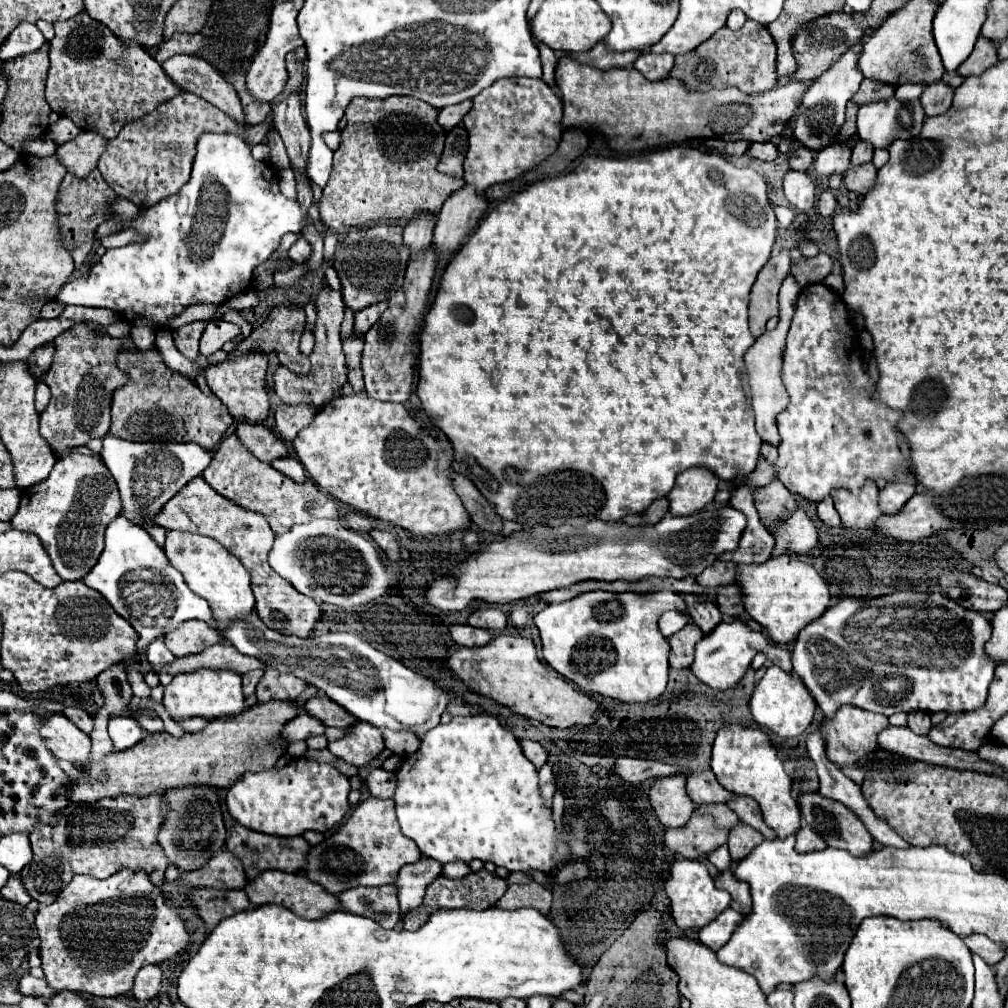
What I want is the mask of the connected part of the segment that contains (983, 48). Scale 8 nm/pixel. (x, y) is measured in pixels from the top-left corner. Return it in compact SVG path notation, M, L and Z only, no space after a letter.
M979 37L979 41L975 43L975 49L973 53L969 55L969 59L965 59L957 73L963 75L963 77L971 77L971 75L979 75L983 73L985 69L993 67L999 63L999 57L997 57L997 45L991 43L989 39L985 37Z

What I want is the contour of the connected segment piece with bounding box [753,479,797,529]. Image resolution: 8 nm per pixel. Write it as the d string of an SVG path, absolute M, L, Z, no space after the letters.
M773 479L769 485L761 489L755 489L753 501L765 529L767 523L775 523L775 519L783 519L783 515L791 515L791 511L795 511L797 507L793 495L783 487L783 483L779 483L779 479Z

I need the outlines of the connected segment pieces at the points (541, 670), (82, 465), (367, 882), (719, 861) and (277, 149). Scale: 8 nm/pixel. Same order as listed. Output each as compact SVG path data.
M499 635L487 647L459 647L447 665L461 677L461 681L475 693L495 699L511 711L541 721L547 727L567 729L573 725L593 725L597 711L603 709L599 701L577 691L557 671L547 669L539 659L531 639Z
M71 451L57 459L45 481L21 491L21 505L11 523L13 529L39 535L63 581L81 581L99 561L105 547L103 533L119 513L119 489L115 487L115 479L111 475L107 477L105 463Z
M367 797L353 809L347 823L341 825L341 829L333 837L311 849L305 873L311 881L323 885L329 893L339 895L359 885L381 887L395 883L395 875L399 873L399 869L407 863L417 863L419 859L421 851L399 829L395 801Z
M725 845L719 847L719 849L715 849L715 851L709 853L707 857L709 857L709 861L711 861L719 871L727 871L727 869L731 867L731 857L729 857L729 851L727 851Z
M271 131L269 135L271 135L271 137L269 137L267 145L271 147L271 163L273 163L277 169L287 169L287 167L289 167L289 157L287 157L287 151L285 151L285 145L283 145L281 137L279 137L275 131Z

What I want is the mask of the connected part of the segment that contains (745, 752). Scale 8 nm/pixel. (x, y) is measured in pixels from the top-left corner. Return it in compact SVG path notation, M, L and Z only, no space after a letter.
M723 727L713 743L711 769L719 783L735 793L753 797L763 811L765 823L777 833L779 839L793 835L801 827L801 811L797 801L791 797L791 777L787 775L783 761L777 755L769 735L753 727Z

